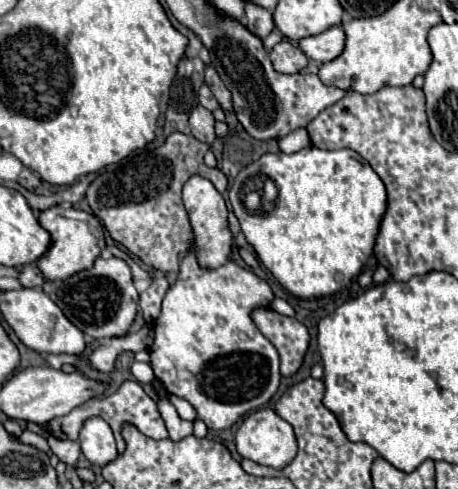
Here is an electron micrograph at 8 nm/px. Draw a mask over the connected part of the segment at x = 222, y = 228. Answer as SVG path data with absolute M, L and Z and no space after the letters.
M194 175L184 185L182 197L184 197L184 207L188 211L190 227L194 231L192 249L194 249L194 255L196 255L198 263L202 267L210 268L217 268L228 263L232 259L234 235L228 227L228 209L226 209L226 203L224 203L222 195L216 191L216 187L208 179Z

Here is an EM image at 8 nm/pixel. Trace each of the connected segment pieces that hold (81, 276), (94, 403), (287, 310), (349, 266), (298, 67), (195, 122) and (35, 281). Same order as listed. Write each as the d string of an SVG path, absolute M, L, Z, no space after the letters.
M98 257L92 269L80 271L58 285L56 305L78 329L82 329L92 339L126 335L138 311L138 291L132 283L128 263L118 257Z
M128 383L124 387L120 387L114 395L108 395L108 397L98 397L98 399L90 399L86 403L82 403L80 407L72 409L68 415L60 417L60 431L64 433L66 439L78 439L78 427L92 415L100 415L106 423L110 423L112 431L114 431L114 437L116 437L116 447L118 447L118 455L122 455L124 451L124 439L122 439L122 425L124 423L132 423L136 425L144 435L152 437L152 439L166 439L168 437L168 431L166 431L166 425L160 417L160 411L158 411L158 403L142 389L140 383L132 383L132 387L128 387Z
M275 297L272 302L271 308L274 309L276 312L280 313L281 315L287 317L295 316L295 311L292 306L282 298Z
M306 147L292 155L266 153L246 165L230 187L230 205L258 259L294 297L308 299L334 295L359 276L378 237L386 189L356 151Z
M286 39L270 51L270 61L278 73L298 73L308 65L308 57L300 51L300 47Z
M202 105L194 107L194 111L190 113L190 129L192 129L192 135L206 143L206 145L212 145L216 135L214 135L214 117L208 109L204 109Z
M30 263L30 265L24 265L20 269L20 277L18 281L24 285L24 287L42 287L44 285L44 275L40 273L40 269L36 267L36 263Z

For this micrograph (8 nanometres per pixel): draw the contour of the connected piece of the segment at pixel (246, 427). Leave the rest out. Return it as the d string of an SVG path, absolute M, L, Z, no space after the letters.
M266 407L266 409L254 411L252 415L248 415L242 421L242 425L238 427L238 433L236 433L236 449L242 457L246 457L254 463L268 465L274 469L282 469L294 459L298 445L296 445L292 425L288 421L284 421L272 407Z

